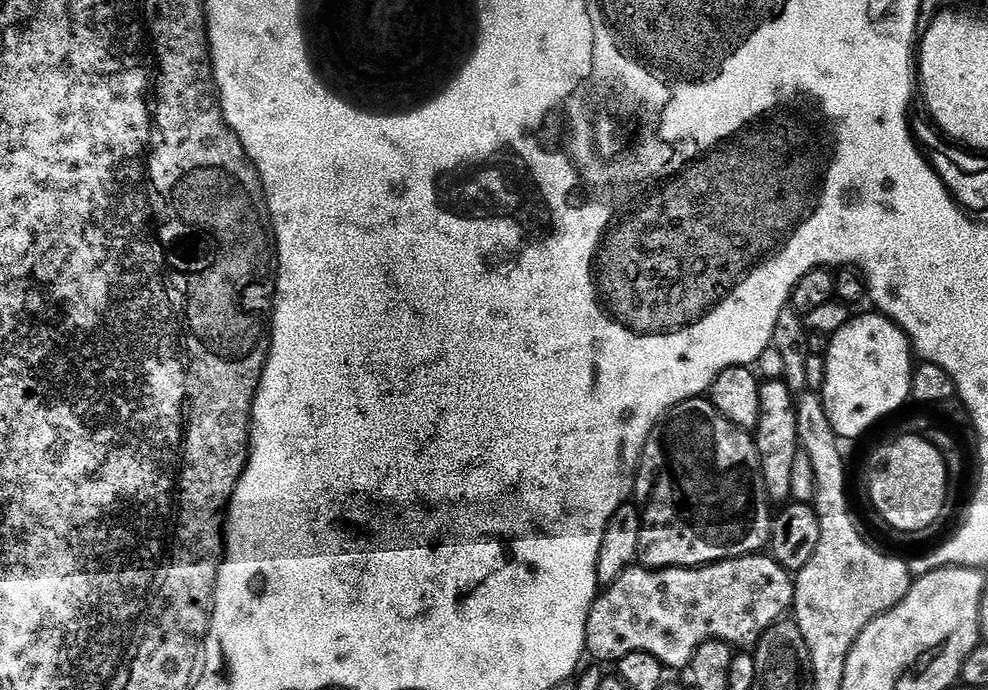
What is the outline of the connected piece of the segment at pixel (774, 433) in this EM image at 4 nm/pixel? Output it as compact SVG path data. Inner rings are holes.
M783 379L764 380L760 385L758 415L755 417L754 439L760 451L762 470L766 478L769 497L773 501L783 502L793 495L792 471L796 468L796 451L801 451L797 401L794 393Z

